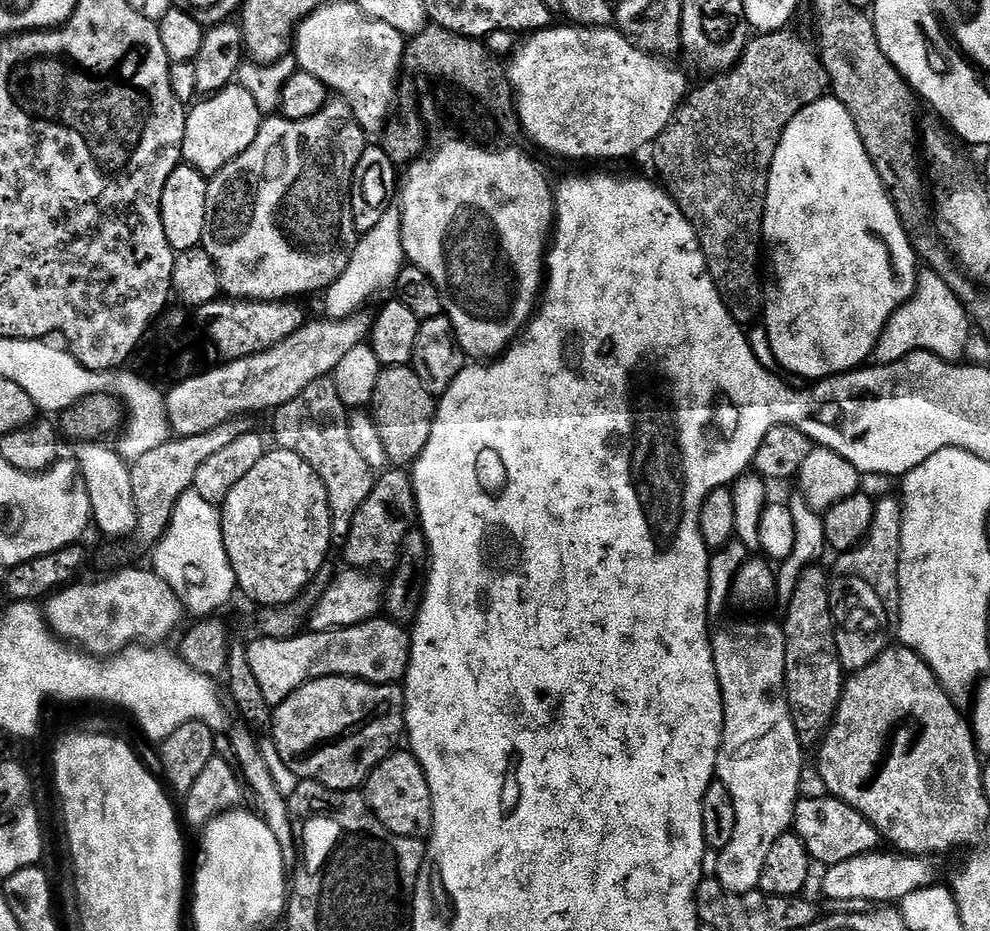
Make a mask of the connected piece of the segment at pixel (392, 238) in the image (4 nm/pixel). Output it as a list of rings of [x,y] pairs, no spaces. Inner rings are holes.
[[[392,209],[382,216],[382,221],[378,222],[378,226],[373,231],[359,237],[354,254],[351,256],[346,270],[325,291],[325,315],[334,320],[347,320],[355,317],[359,313],[357,311],[364,307],[372,298],[376,297],[380,292],[391,291],[395,287],[398,274],[404,268],[405,263],[406,257],[401,234],[401,211]]]

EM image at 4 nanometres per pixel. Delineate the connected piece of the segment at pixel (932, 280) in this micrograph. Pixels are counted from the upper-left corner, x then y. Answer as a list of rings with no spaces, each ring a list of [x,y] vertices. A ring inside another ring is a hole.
[[[931,268],[924,271],[917,283],[915,296],[895,312],[880,336],[876,358],[881,365],[896,363],[914,352],[934,353],[949,362],[958,362],[965,357],[972,331],[972,320],[967,308],[957,298],[945,277]]]

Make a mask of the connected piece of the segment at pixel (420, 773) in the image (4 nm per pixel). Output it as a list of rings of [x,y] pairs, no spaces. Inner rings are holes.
[[[397,750],[388,756],[368,776],[366,785],[368,804],[374,815],[390,830],[399,836],[424,840],[431,837],[434,826],[434,806],[430,786],[426,782],[424,767],[408,750]]]

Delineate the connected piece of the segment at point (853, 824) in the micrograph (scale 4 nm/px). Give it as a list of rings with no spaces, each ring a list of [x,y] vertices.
[[[819,795],[812,796],[809,800],[797,800],[794,817],[794,831],[802,838],[806,850],[817,865],[831,866],[838,862],[846,862],[850,858],[864,856],[867,852],[877,851],[881,847],[880,832],[861,812],[854,810],[837,796]]]

